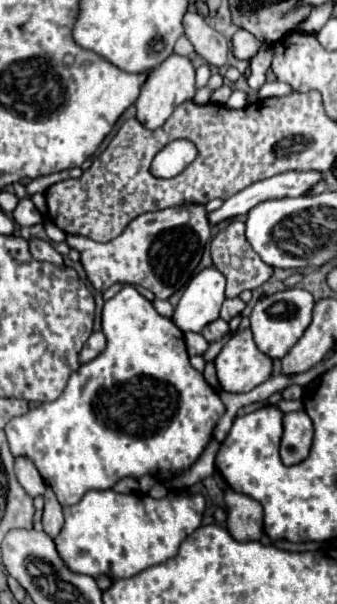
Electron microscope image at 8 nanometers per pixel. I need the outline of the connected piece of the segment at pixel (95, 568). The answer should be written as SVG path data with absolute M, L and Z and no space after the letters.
M113 489L107 491L87 491L77 505L65 507L65 525L55 539L57 551L61 559L73 573L83 575L111 575L111 577L131 577L151 565L163 563L177 555L181 541L191 535L202 523L205 509L205 499L201 494L192 497L187 493L169 493L163 499L153 499L147 493L115 493Z

